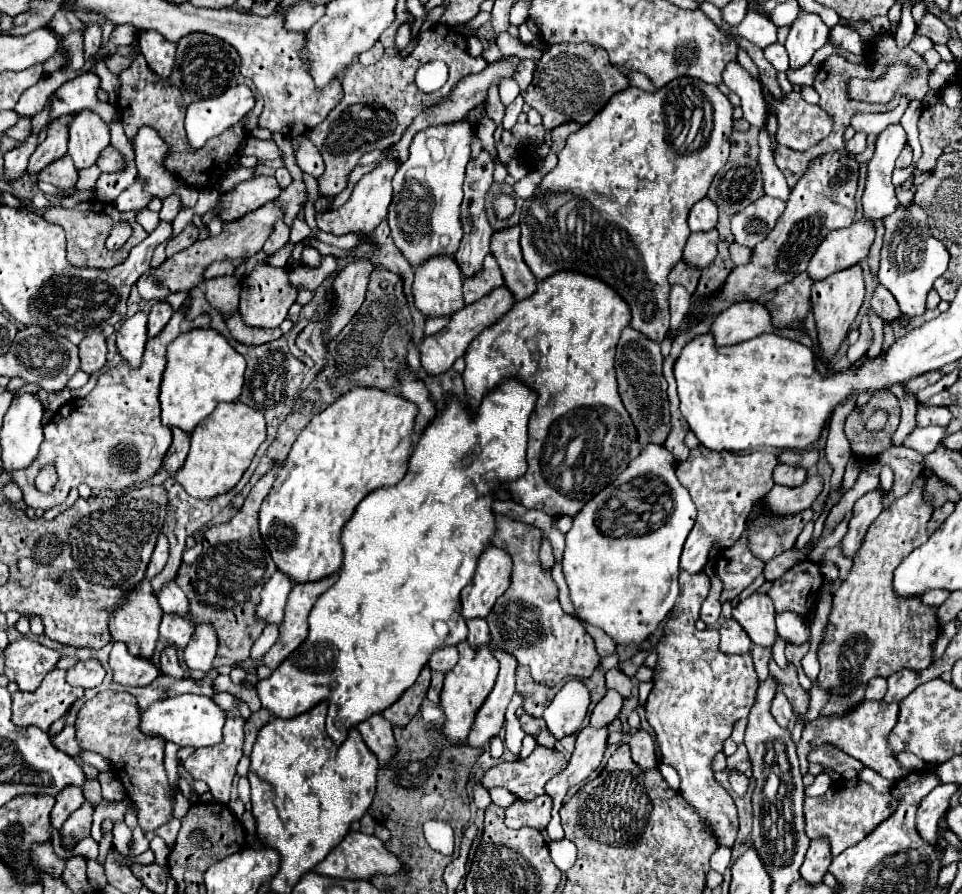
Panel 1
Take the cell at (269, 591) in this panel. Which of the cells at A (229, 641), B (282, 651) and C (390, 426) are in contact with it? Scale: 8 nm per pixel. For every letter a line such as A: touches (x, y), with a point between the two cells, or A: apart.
A: touches (260, 598)
B: touches (286, 604)
C: touches (288, 575)

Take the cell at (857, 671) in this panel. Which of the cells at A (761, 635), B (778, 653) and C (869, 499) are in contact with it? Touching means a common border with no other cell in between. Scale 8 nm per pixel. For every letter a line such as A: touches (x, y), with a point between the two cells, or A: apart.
A: apart
B: apart
C: touches (865, 535)

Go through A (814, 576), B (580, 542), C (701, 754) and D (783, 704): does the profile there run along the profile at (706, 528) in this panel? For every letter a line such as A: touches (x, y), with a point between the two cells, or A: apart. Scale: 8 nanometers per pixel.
A: apart
B: touches (695, 508)
C: touches (691, 572)
D: apart

